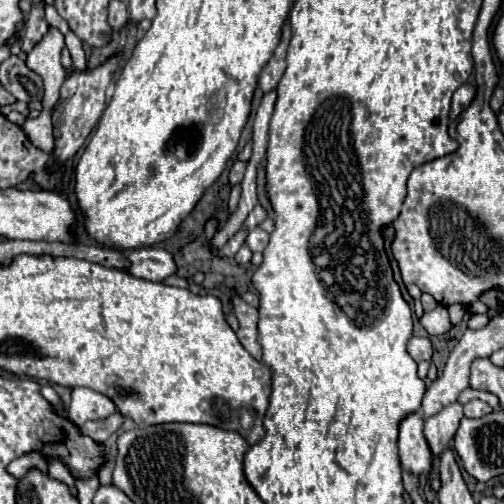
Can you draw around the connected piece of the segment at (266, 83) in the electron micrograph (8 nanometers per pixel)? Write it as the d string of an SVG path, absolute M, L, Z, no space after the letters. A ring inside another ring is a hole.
M286 20L284 26L282 26L282 36L280 36L280 44L274 48L268 64L264 66L264 70L260 72L260 88L262 92L266 93L268 90L274 90L278 80L282 78L284 70L286 70L286 48L288 48L288 42L290 42L290 22Z

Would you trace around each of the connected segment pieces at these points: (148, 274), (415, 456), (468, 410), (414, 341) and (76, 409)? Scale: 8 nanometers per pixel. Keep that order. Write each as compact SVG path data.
M136 248L128 252L130 268L124 268L134 278L144 278L152 282L162 282L166 276L176 272L172 254L164 248Z
M420 410L408 414L400 422L400 434L398 434L400 460L402 466L412 474L424 474L432 466L432 454L422 434L422 426L424 426L424 418Z
M470 400L464 406L464 416L466 418L482 418L482 416L486 416L490 412L492 412L492 408L486 402L480 402L480 400Z
M410 338L408 340L408 354L420 362L432 358L432 344L428 338Z
M74 388L72 390L72 404L68 410L68 420L76 426L88 420L104 420L116 412L114 402L90 388Z

